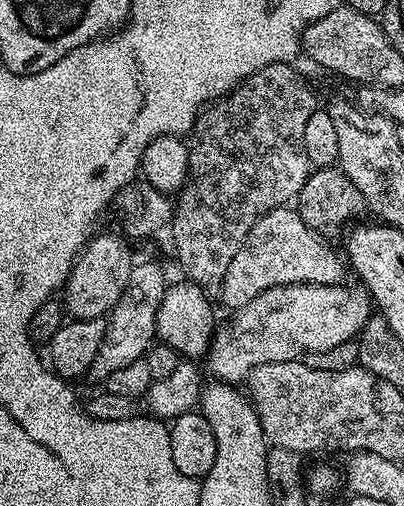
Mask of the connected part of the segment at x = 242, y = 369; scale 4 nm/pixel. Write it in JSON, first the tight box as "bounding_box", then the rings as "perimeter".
{"bounding_box":[204,282,372,382],"perimeter":[[[346,282],[336,284],[285,284],[272,286],[252,302],[242,308],[235,308],[229,313],[226,321],[219,323],[210,339],[209,349],[204,357],[210,363],[210,372],[218,382],[242,382],[256,366],[264,366],[272,362],[288,362],[301,360],[306,352],[316,350],[332,350],[332,346],[340,346],[340,342],[355,339],[366,321],[372,315],[370,293],[361,286],[349,288]]]}

